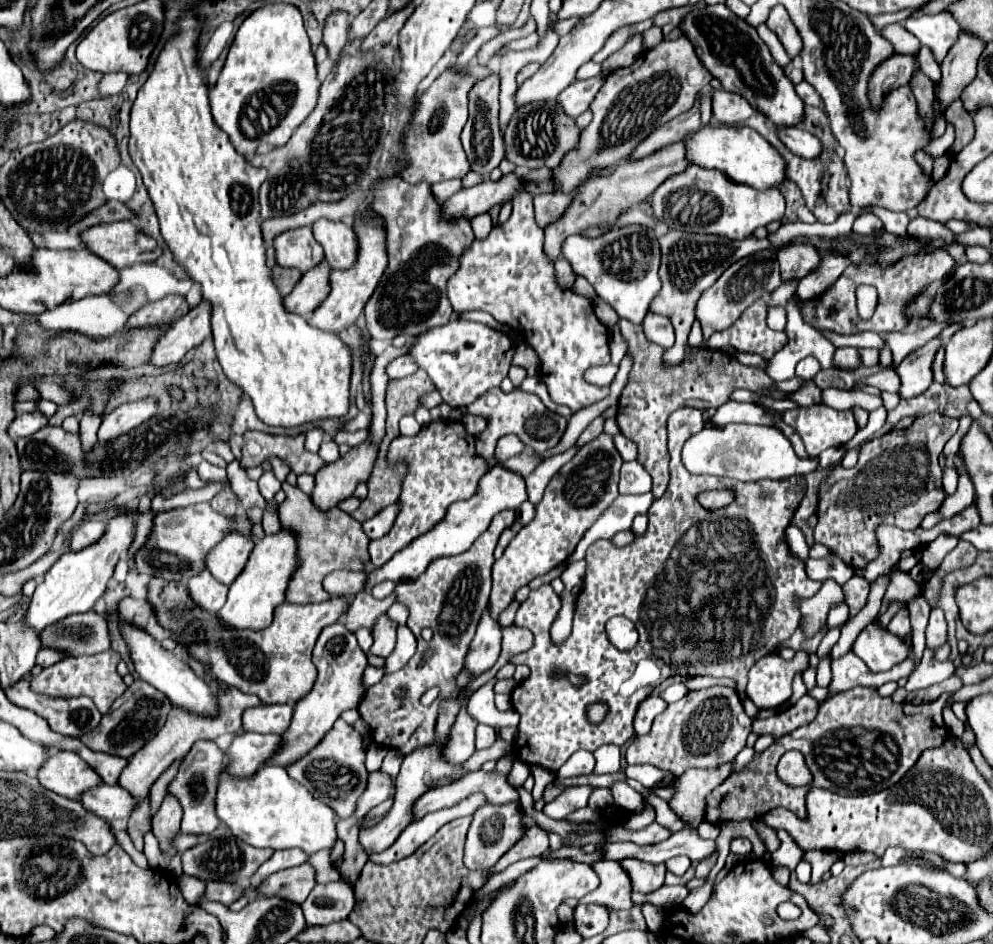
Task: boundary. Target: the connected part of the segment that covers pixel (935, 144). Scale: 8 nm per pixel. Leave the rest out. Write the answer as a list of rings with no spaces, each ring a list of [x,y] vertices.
[[[947,122],[947,130],[945,130],[945,134],[943,134],[941,138],[931,140],[923,150],[925,150],[925,152],[929,152],[933,158],[937,158],[937,156],[945,154],[945,152],[951,148],[953,140],[955,140],[955,126]]]

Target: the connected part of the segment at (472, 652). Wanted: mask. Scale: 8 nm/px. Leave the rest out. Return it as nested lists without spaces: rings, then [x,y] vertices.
[[[489,612],[481,616],[481,622],[477,626],[477,634],[469,646],[469,654],[465,656],[465,670],[471,674],[473,682],[477,676],[493,668],[501,654],[501,626],[493,622]]]

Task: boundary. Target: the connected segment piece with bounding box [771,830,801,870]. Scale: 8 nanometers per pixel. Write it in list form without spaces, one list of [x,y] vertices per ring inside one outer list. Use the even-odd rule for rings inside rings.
[[[775,830],[775,832],[781,838],[781,846],[771,854],[771,862],[775,866],[785,866],[793,870],[801,862],[801,850],[789,840],[789,834],[785,834],[785,830]]]

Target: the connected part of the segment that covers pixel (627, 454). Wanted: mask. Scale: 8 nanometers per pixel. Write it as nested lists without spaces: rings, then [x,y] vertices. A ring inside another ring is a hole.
[[[617,434],[617,436],[613,436],[613,444],[617,446],[623,460],[635,460],[635,444],[633,442],[629,442],[627,438]]]

